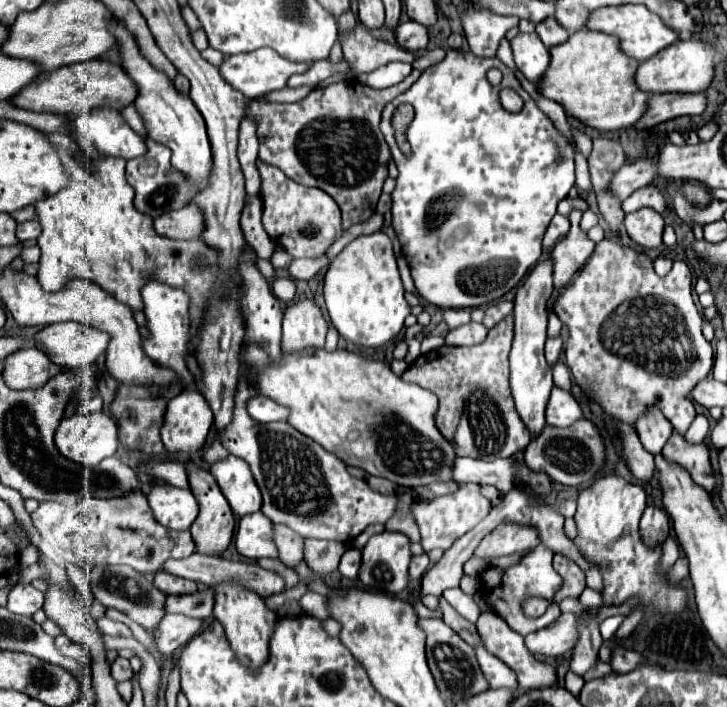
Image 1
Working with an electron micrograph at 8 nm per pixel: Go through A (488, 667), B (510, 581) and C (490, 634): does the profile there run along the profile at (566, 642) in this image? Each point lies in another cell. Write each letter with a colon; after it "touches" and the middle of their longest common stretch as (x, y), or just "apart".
A: apart
B: touches (543, 628)
C: touches (532, 653)

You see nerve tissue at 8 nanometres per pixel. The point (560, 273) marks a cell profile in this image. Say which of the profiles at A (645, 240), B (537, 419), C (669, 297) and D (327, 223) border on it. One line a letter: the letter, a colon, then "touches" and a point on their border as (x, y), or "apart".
A: apart
B: touches (552, 271)
C: touches (579, 268)
D: apart

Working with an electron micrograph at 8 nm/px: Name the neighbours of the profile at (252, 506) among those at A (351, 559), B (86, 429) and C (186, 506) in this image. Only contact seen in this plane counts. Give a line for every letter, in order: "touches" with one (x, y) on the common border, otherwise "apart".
A: apart
B: apart
C: apart

